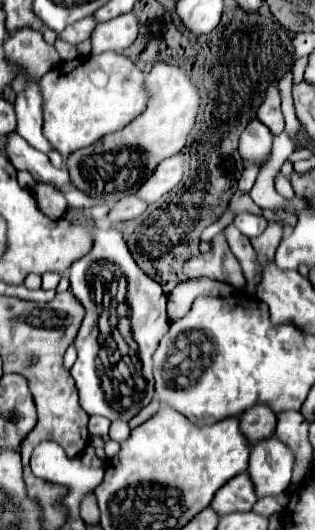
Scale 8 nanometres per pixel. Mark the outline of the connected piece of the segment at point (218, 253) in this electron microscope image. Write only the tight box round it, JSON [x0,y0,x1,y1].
[183,233,247,289]

